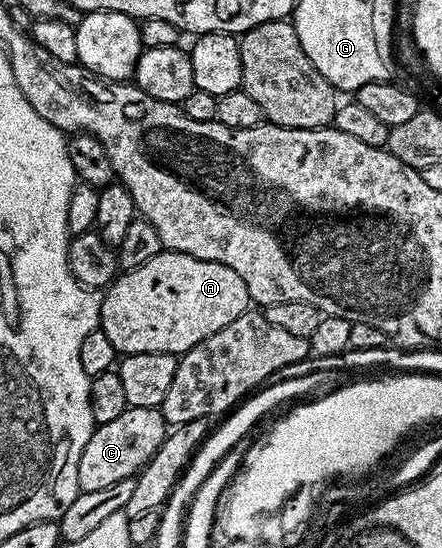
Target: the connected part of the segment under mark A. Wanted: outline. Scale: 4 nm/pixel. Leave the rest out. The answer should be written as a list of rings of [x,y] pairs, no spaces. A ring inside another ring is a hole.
[[[167,249],[161,250],[158,257],[146,261],[146,265],[123,272],[107,288],[106,294],[100,305],[99,330],[104,331],[106,337],[114,341],[117,352],[124,355],[170,353],[179,357],[194,345],[198,345],[198,341],[226,329],[226,325],[230,325],[234,317],[238,317],[250,307],[246,285],[242,277],[234,273],[234,269],[221,263],[202,261],[198,257]]]

